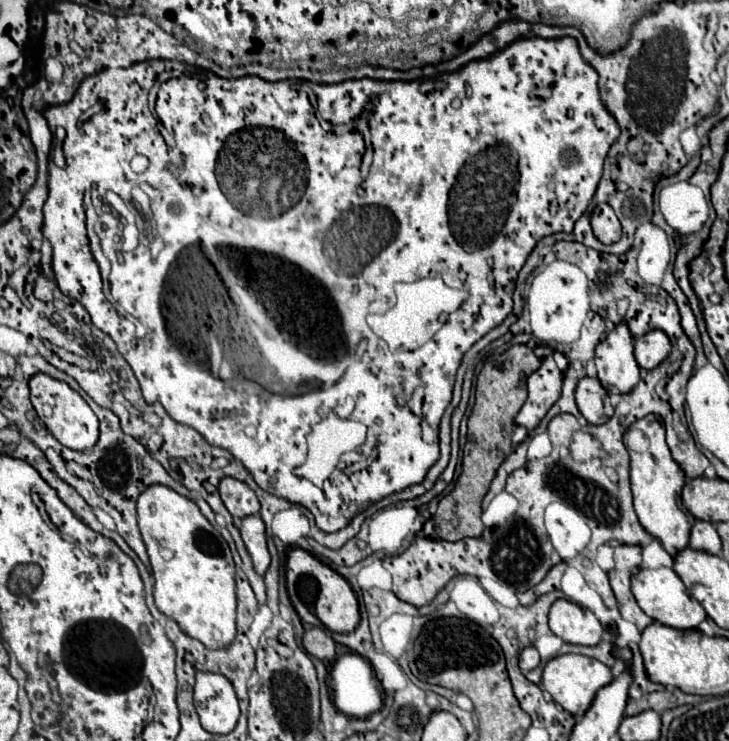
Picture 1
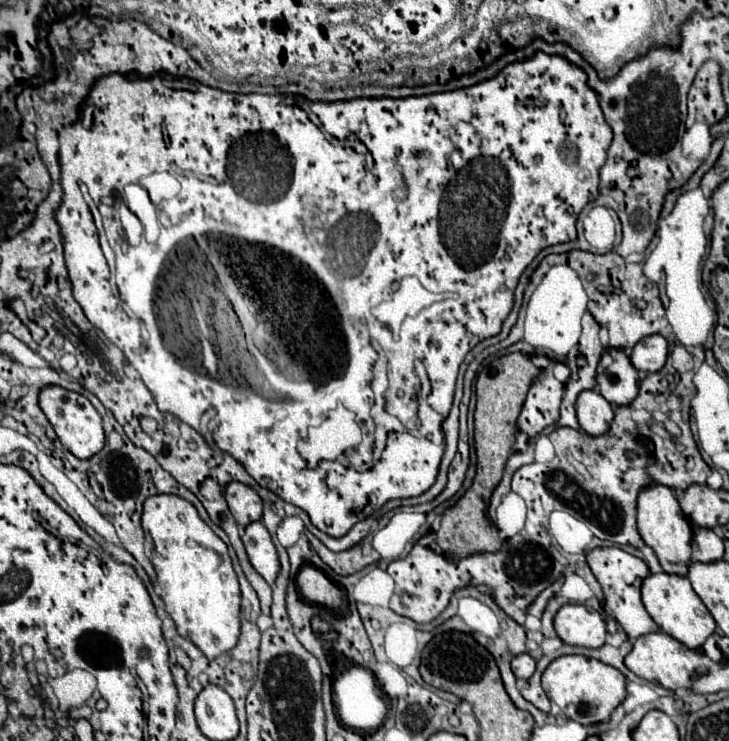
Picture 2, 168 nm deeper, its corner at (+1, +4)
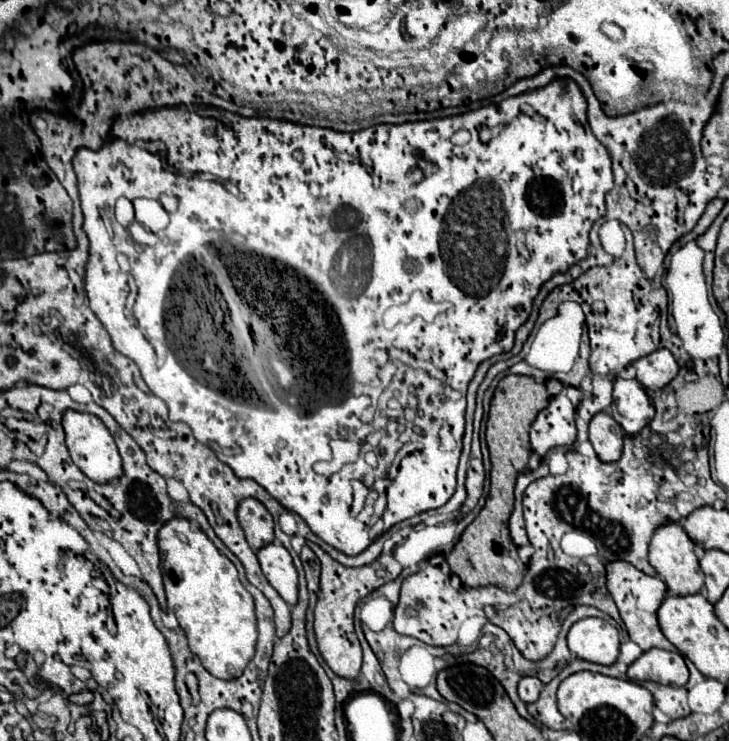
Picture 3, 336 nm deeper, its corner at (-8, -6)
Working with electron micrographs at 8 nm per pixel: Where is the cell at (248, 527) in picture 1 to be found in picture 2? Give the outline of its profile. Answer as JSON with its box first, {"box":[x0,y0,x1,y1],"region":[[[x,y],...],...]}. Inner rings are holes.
{"box":[241,521,279,585],"region":[[[253,521],[251,525],[247,525],[247,527],[241,529],[241,539],[245,543],[249,561],[255,567],[255,571],[269,585],[273,585],[275,577],[279,573],[279,559],[277,559],[275,545],[273,545],[271,535],[265,529],[265,525],[261,521]]]}

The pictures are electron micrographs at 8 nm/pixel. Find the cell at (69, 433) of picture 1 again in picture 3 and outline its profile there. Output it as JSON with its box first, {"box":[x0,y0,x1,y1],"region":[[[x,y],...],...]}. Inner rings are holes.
{"box":[64,411,124,485],"region":[[[66,411],[66,415],[64,415],[64,431],[66,431],[66,445],[68,445],[72,461],[94,483],[104,485],[104,483],[110,483],[110,481],[118,479],[124,473],[122,471],[122,459],[120,459],[120,453],[116,449],[114,437],[110,435],[106,425],[96,415],[78,413],[78,411]]]}

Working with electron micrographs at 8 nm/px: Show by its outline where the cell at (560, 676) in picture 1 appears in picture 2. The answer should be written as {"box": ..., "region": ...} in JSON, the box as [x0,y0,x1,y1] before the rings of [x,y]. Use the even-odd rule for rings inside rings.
{"box":[541,655,625,725],"region":[[[583,655],[557,657],[543,671],[541,681],[547,697],[559,705],[565,717],[581,725],[607,723],[613,709],[625,699],[625,675],[599,659],[587,659]]]}

